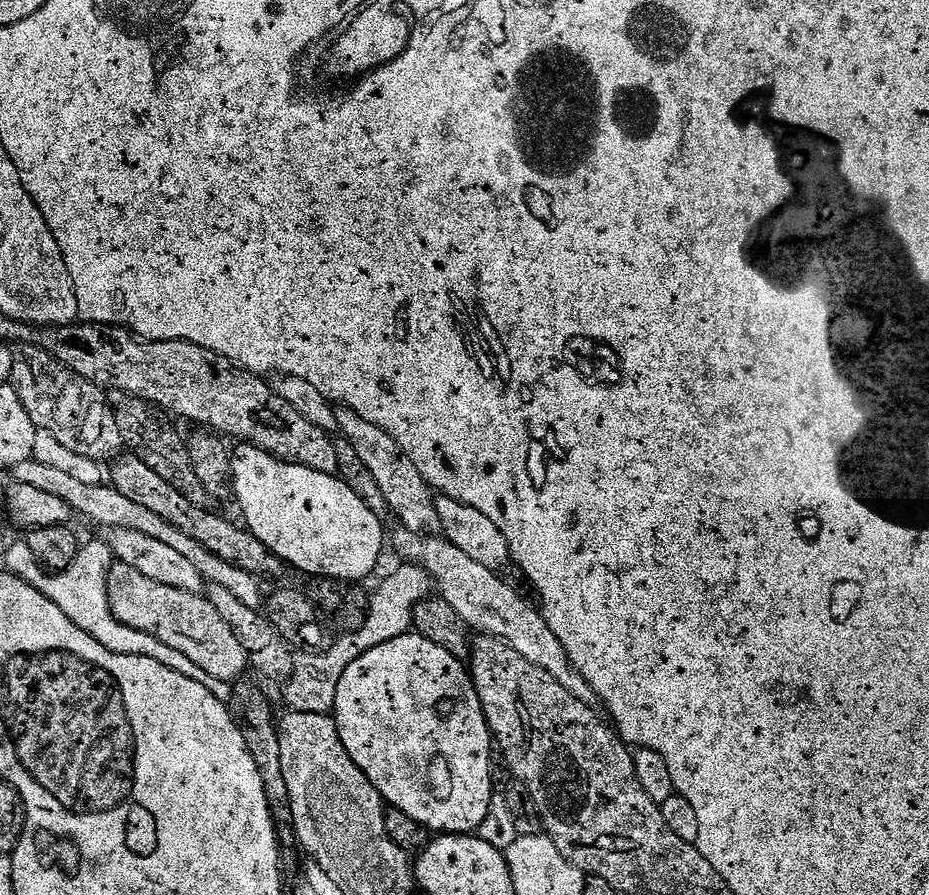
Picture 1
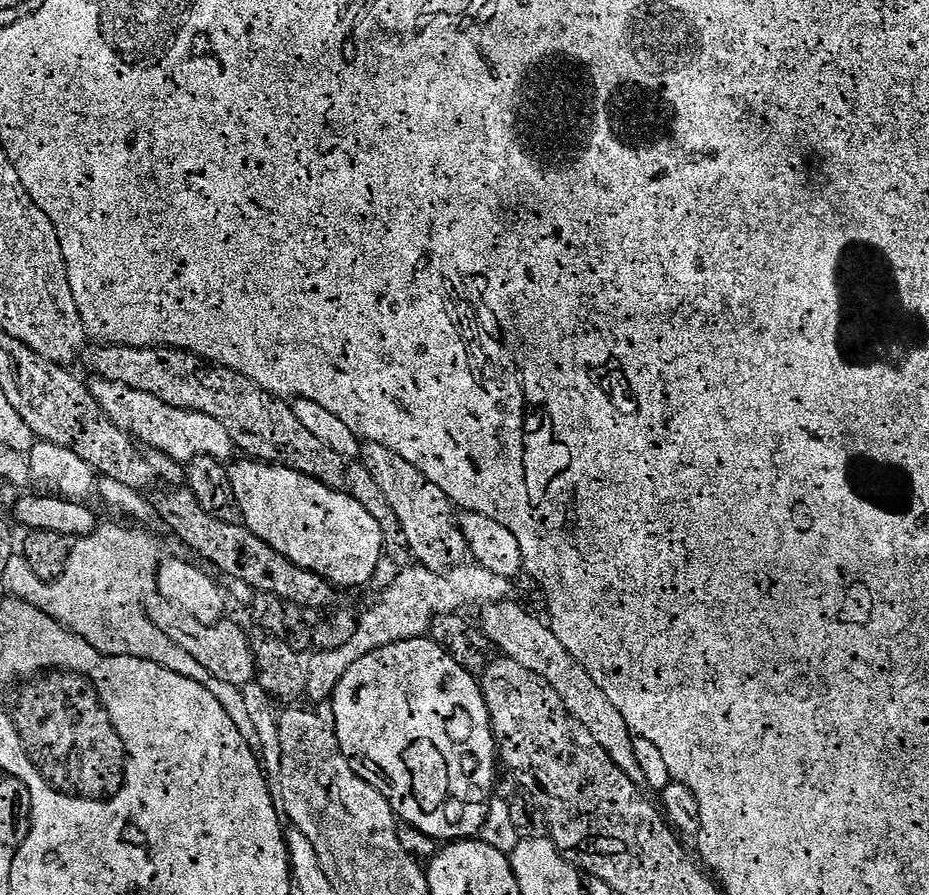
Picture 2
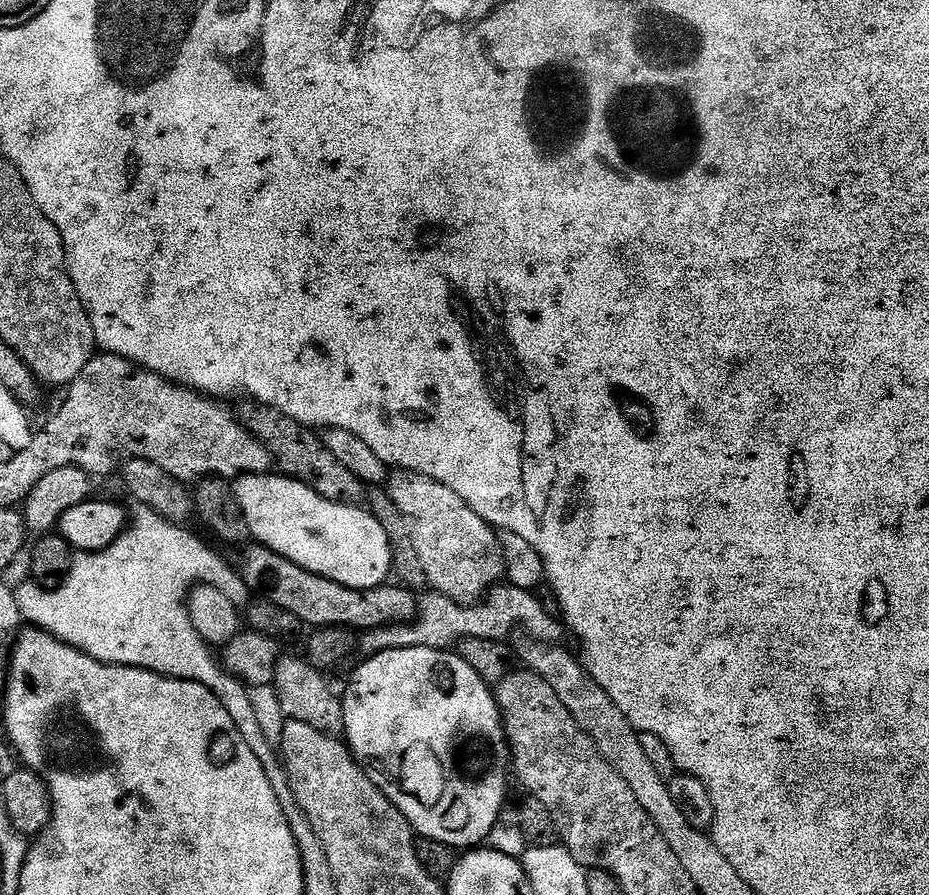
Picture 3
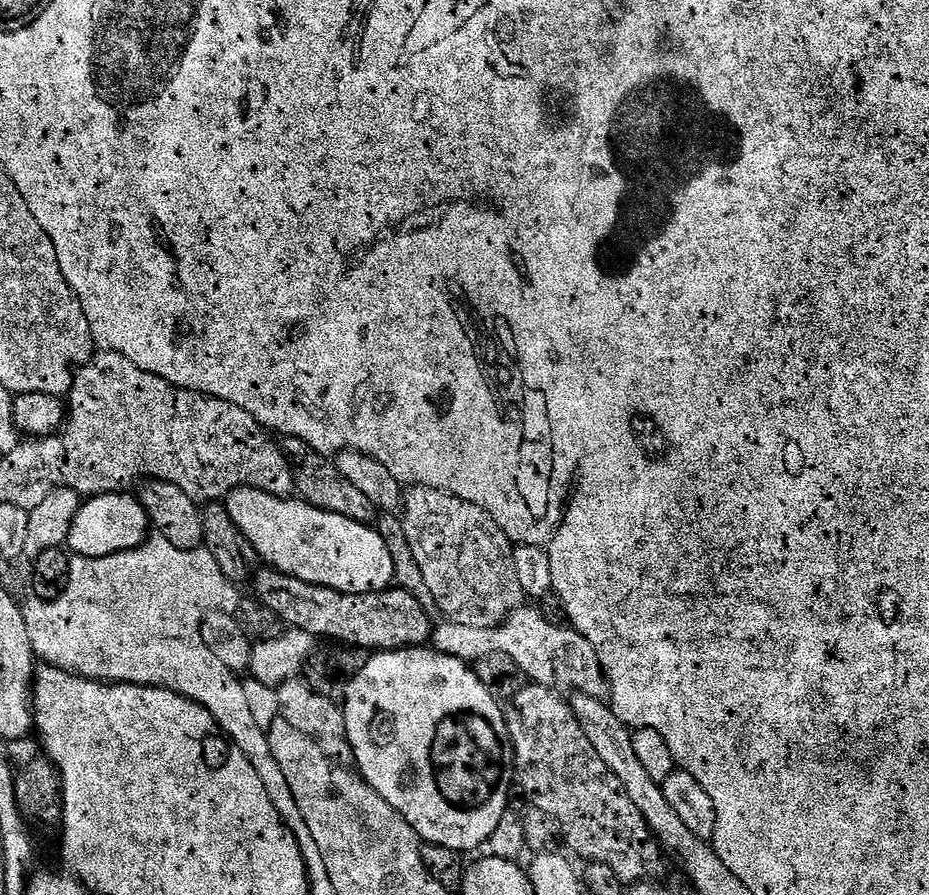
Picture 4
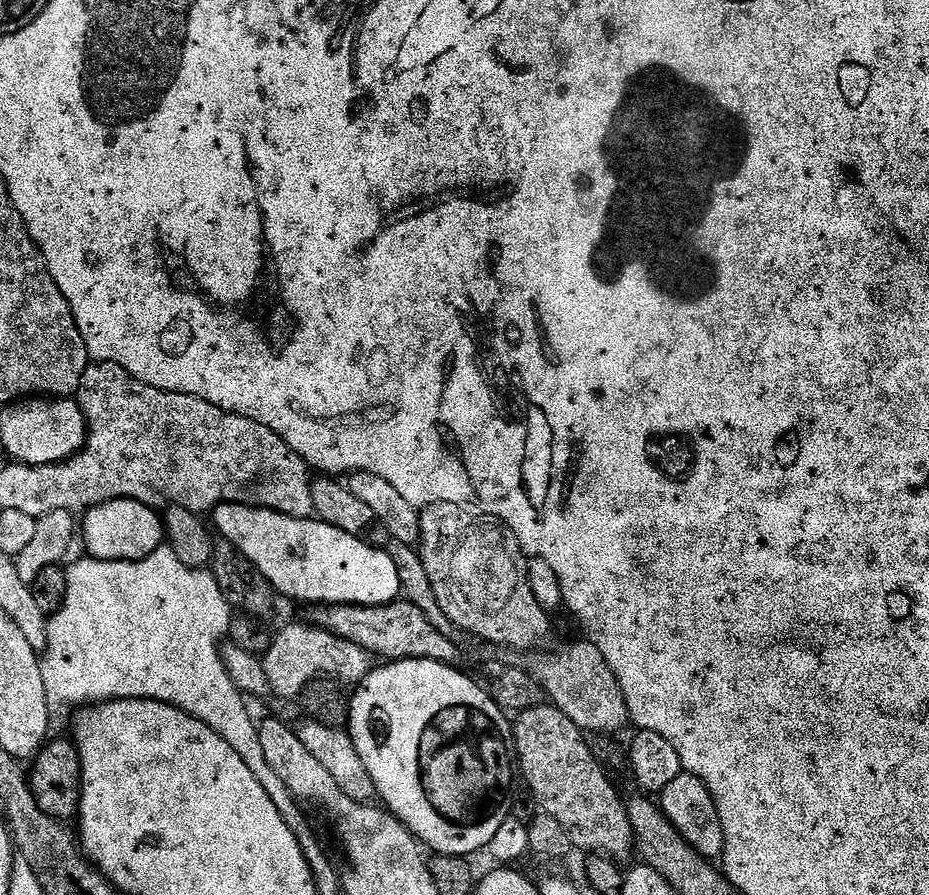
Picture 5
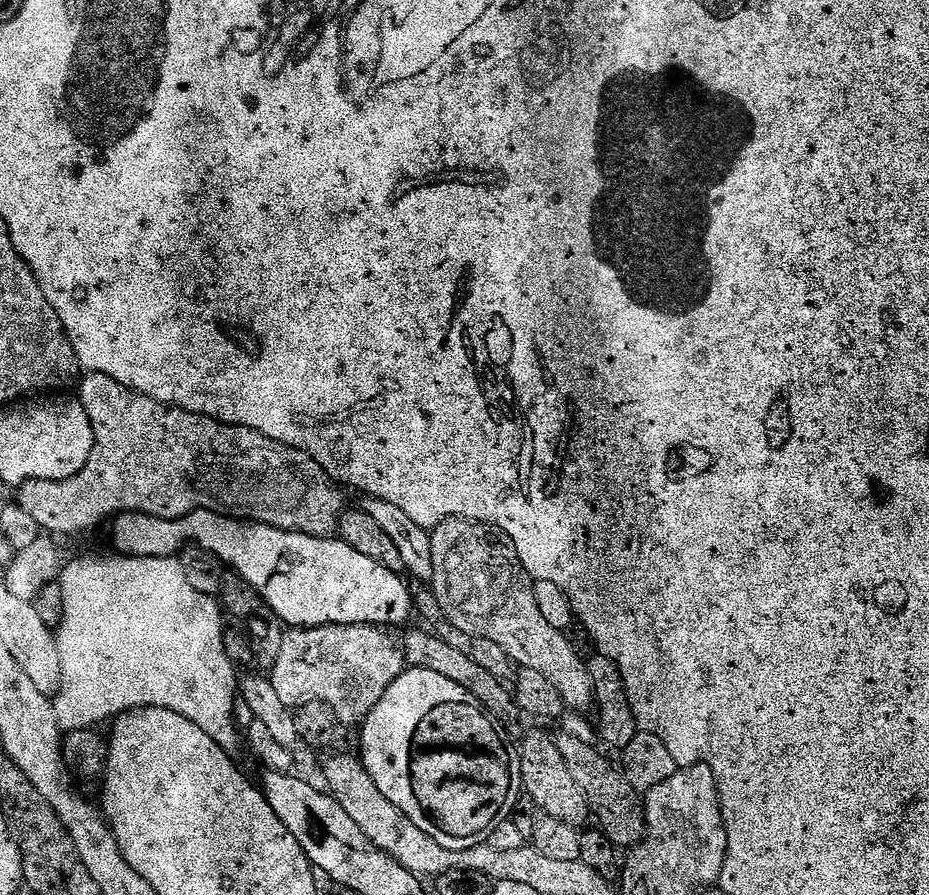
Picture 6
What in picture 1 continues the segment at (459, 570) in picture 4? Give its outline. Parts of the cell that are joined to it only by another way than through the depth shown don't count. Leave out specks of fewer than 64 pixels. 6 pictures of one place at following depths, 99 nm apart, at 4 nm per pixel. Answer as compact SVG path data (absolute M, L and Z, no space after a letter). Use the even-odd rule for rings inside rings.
M341 407L336 417L343 439L348 440L350 446L354 446L358 458L362 458L362 463L365 464L366 470L370 470L374 482L378 482L379 488L382 489L382 498L386 498L393 517L397 521L400 519L399 523L410 532L435 533L440 524L434 489L426 483L422 474L418 474L418 466L410 462L402 446L398 446L398 442L394 442L394 438L390 438L386 430L382 430L374 422L366 422L366 418L354 414L346 407Z

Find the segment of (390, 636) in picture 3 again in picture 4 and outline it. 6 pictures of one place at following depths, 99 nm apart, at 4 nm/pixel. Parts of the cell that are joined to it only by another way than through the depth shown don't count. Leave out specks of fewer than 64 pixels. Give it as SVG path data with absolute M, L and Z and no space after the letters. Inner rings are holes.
M521 606L503 624L493 628L437 623L430 641L431 647L465 662L490 658L490 654L506 654L506 658L514 658L520 671L533 684L541 684L553 690L569 688L569 693L604 700L610 689L594 646L590 646L590 642L575 628L563 623L551 624L538 609L528 607Z

